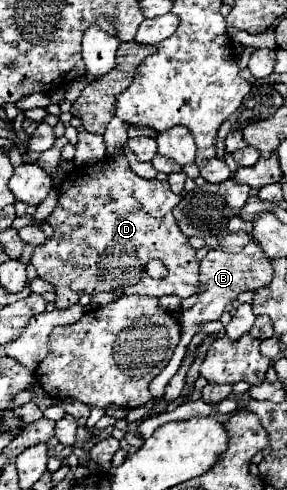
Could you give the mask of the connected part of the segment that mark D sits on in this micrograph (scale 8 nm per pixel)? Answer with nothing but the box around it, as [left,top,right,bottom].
[31,152,199,310]

